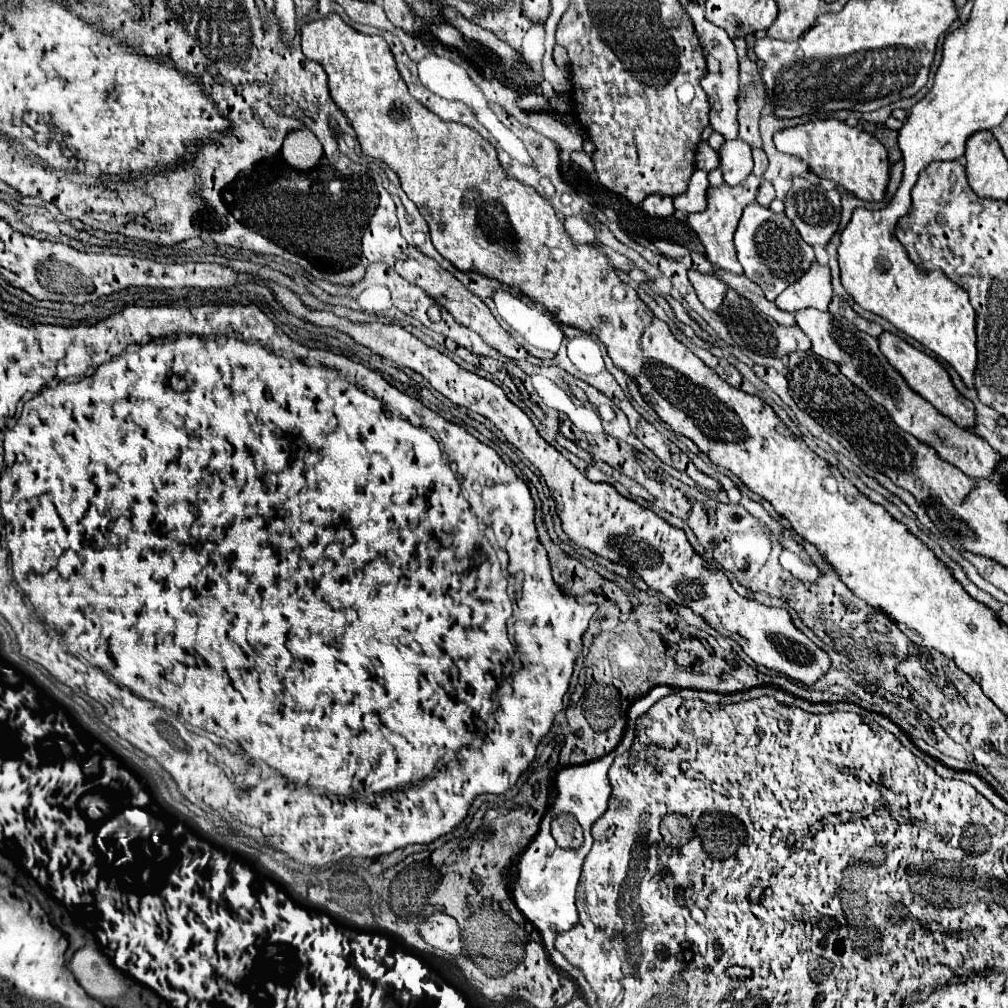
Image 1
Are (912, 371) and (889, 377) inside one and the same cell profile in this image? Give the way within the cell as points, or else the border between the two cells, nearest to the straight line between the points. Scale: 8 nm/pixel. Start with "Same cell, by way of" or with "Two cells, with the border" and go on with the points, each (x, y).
Two cells, with the border (878, 340), (880, 351), (888, 360), (888, 363), (895, 367), (898, 373), (902, 374), (904, 381), (920, 397), (926, 398), (928, 403), (933, 405)

